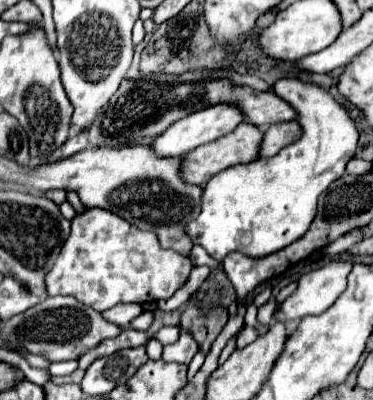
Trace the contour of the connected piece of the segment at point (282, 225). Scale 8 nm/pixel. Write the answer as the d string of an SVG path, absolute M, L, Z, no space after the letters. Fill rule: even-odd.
M278 79L274 89L296 111L296 123L302 129L300 139L270 159L234 165L214 175L202 191L200 215L186 225L188 237L220 263L232 251L264 257L300 239L316 217L320 193L344 175L344 167L356 151L354 121L328 91L298 79Z

